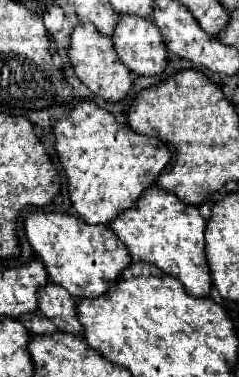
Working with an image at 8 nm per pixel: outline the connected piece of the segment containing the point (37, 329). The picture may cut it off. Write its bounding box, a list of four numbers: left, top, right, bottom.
[20,313,56,335]

